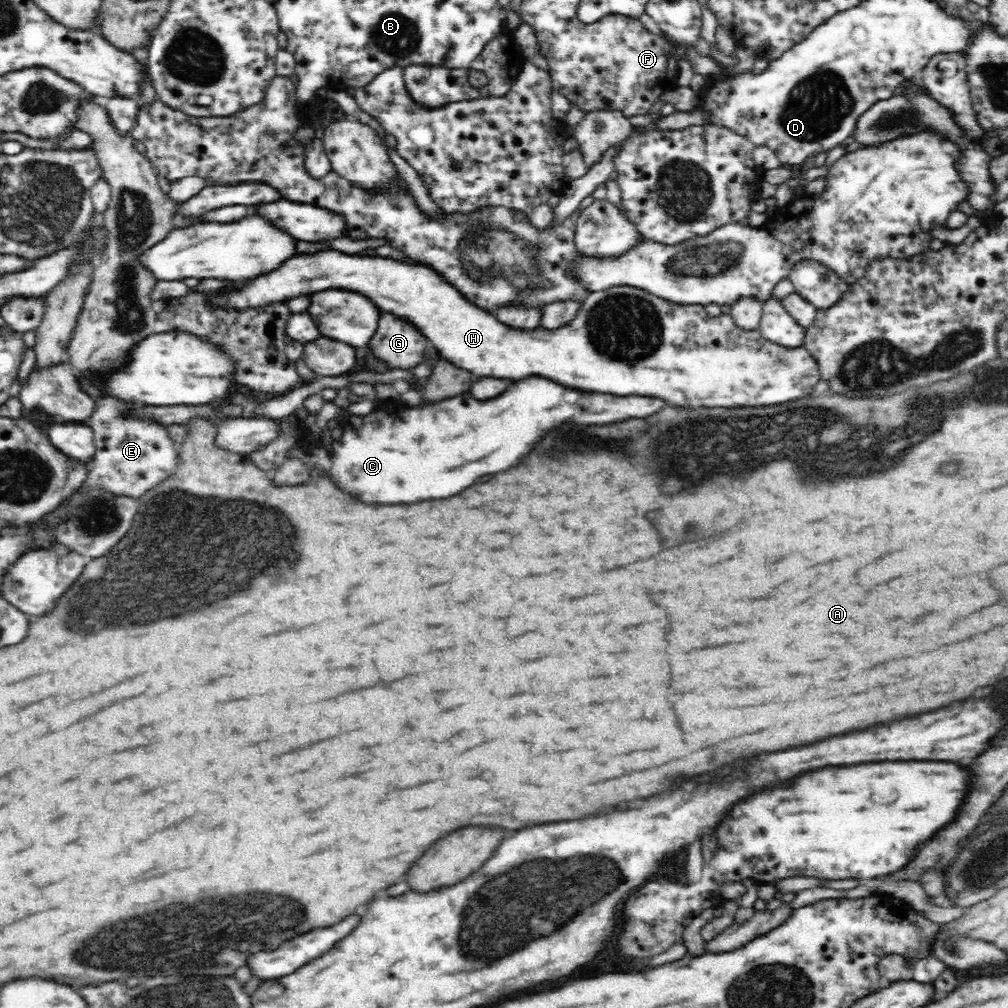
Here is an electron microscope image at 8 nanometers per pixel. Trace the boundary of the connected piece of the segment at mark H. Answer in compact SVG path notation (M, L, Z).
M328 250L328 252L318 252L318 254L298 254L294 258L290 258L282 268L270 272L270 274L264 274L256 280L250 280L246 282L244 286L236 288L234 292L230 294L224 294L222 298L214 298L212 294L211 306L218 306L219 308L225 307L227 310L241 310L246 306L266 306L270 302L282 302L282 300L288 300L288 298L296 298L300 294L308 294L308 292L320 292L320 290L326 290L326 288L344 288L344 290L352 290L352 292L360 292L364 296L368 296L380 310L386 310L386 312L392 312L400 318L406 318L408 322L412 323L416 328L424 335L427 336L427 340L432 342L433 346L440 350L442 358L449 362L452 362L458 368L462 368L464 371L468 371L475 378L491 377L491 378L512 378L512 380L522 380L526 376L544 376L544 378L550 378L558 384L564 384L564 386L572 386L572 388L578 388L578 390L588 390L588 392L606 392L609 395L616 396L654 396L654 398L662 398L666 400L668 404L674 404L678 408L738 408L738 406L776 406L776 404L784 404L784 402L790 402L790 400L798 400L798 398L804 398L808 396L818 382L819 379L819 367L816 366L815 360L811 354L802 346L796 348L783 347L782 345L773 344L768 341L759 329L744 330L736 326L733 318L730 314L722 313L719 316L710 316L704 309L703 305L683 305L673 303L641 288L634 288L631 286L621 286L603 289L598 292L588 292L585 299L585 307L580 307L577 312L576 318L571 321L572 326L560 326L554 330L548 330L541 326L532 330L514 328L508 326L498 320L498 317L494 314L494 311L487 311L474 303L471 303L461 292L454 286L446 281L443 277L438 276L430 267L426 265L414 265L410 263L402 263L392 258L378 258L378 255L374 258L366 256L348 256L344 252L336 252L336 250Z

